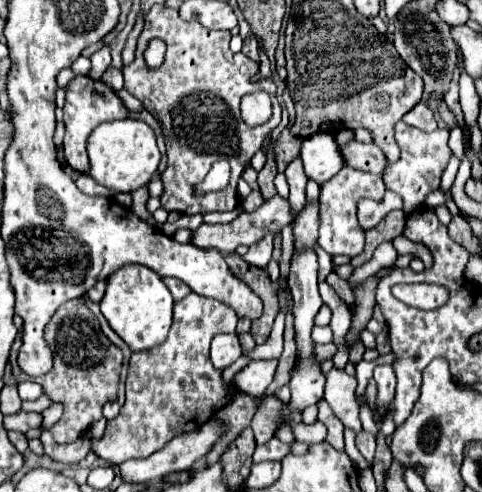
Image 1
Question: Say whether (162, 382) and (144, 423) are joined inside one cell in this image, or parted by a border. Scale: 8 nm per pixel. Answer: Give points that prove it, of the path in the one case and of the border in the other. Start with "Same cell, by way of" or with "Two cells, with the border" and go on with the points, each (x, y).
Same cell, by way of (161, 406)

